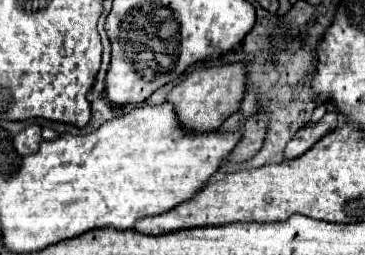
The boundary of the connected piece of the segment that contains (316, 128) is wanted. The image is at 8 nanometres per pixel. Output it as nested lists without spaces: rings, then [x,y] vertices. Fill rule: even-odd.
[[[327,111],[319,123],[311,125],[311,127],[303,127],[295,133],[295,137],[285,147],[285,159],[295,159],[295,157],[307,153],[319,139],[323,139],[335,127],[337,127],[337,113]]]

